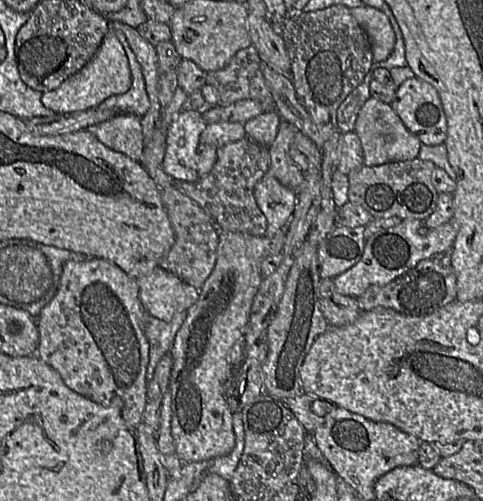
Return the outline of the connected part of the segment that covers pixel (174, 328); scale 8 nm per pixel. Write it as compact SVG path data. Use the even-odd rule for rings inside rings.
M180 312L170 321L162 321L146 314L145 335L149 342L149 363L146 374L148 382L161 359L169 354L174 338L185 321L186 315L187 312Z

